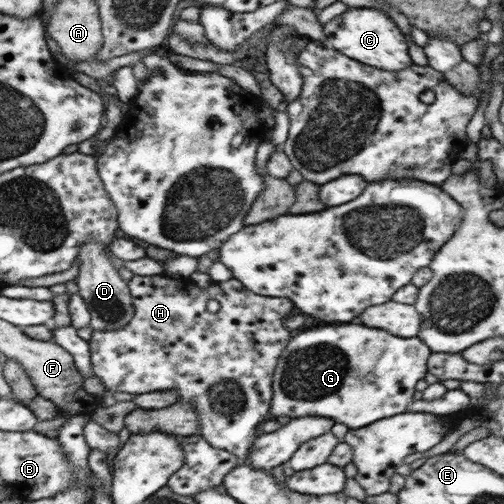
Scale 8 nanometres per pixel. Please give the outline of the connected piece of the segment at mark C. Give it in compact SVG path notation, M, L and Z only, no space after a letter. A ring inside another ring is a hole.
M370 7L348 8L324 24L323 32L336 50L358 62L386 71L402 70L412 63L408 54L408 40L394 19L384 11Z

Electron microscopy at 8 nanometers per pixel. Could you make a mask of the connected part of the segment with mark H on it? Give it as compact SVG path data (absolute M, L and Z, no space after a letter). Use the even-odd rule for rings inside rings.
M164 275L155 276L134 276L129 282L129 290L132 295L134 306L134 316L130 322L118 330L93 329L92 336L88 341L90 348L90 360L92 361L92 371L101 380L102 384L111 392L128 392L128 394L144 394L146 392L155 392L160 390L174 390L178 394L178 402L186 402L192 408L198 410L199 430L202 435L214 448L221 448L228 451L236 457L241 464L247 464L250 447L256 438L256 428L263 420L269 418L270 405L272 405L273 388L272 382L274 371L278 365L278 357L286 349L288 341L292 338L290 329L284 327L284 318L295 312L294 303L288 298L267 297L266 295L254 294L247 290L238 280L232 278L225 282L212 282L208 288L200 288L190 277L179 279L168 278ZM208 300L218 300L220 308L217 312L209 312L206 309Z

